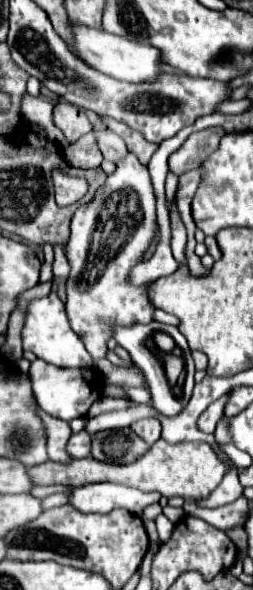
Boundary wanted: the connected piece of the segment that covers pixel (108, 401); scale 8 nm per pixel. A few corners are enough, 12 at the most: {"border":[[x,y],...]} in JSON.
{"border":[[102,396],[88,412],[90,418],[110,412],[126,410],[132,402],[124,398]]}

